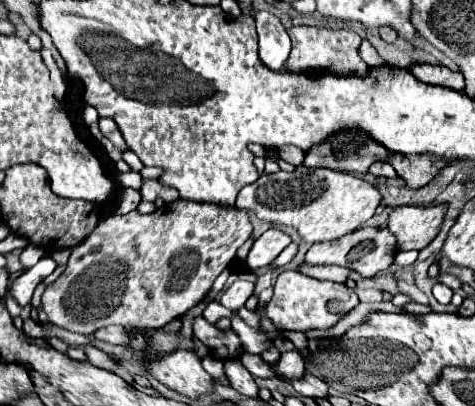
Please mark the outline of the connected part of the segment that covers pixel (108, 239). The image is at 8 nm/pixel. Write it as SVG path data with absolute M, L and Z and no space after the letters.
M172 201L150 215L130 211L128 215L110 215L76 247L68 259L66 271L46 287L42 309L52 325L72 333L94 333L108 325L158 329L166 323L184 317L210 291L214 279L234 259L238 247L250 237L252 225L246 211L222 207L214 203Z

